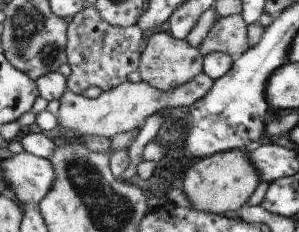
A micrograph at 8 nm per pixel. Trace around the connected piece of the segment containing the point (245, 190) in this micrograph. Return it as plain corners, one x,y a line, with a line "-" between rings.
244,150
220,152
199,159
192,166
184,168
182,191
193,202
193,208
207,214
223,215
225,212
239,211
247,206
253,192
259,188
259,171

